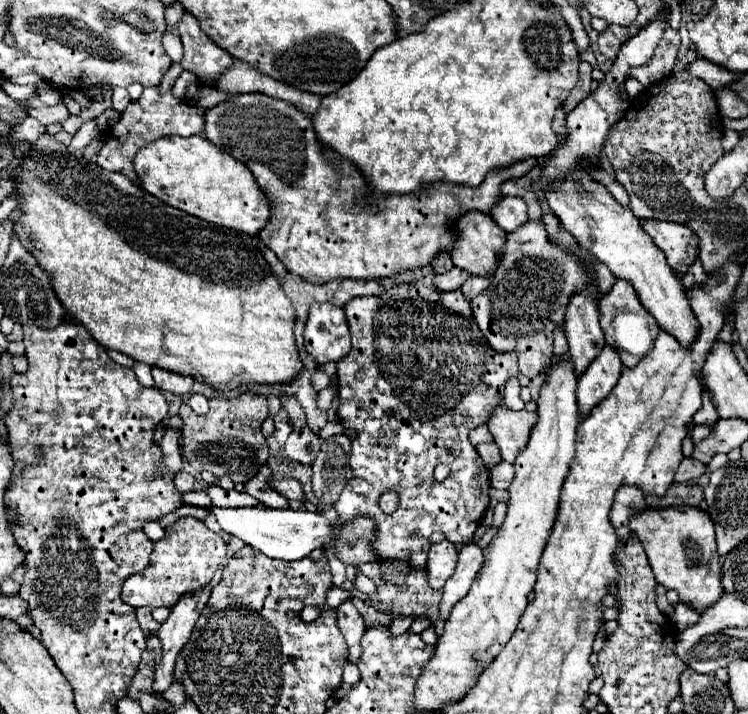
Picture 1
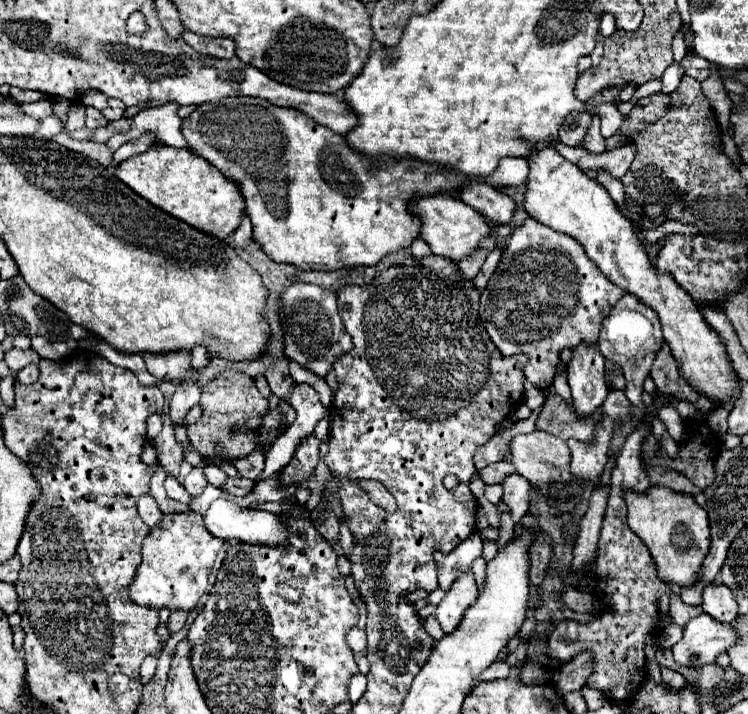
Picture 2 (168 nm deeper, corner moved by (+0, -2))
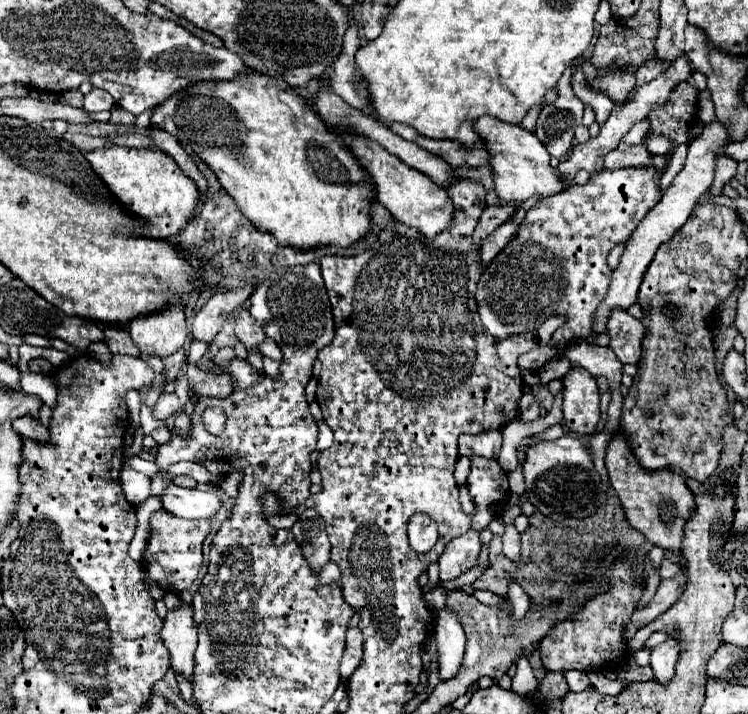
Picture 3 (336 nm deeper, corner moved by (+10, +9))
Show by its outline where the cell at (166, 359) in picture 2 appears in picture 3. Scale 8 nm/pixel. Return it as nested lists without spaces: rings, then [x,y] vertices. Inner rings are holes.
[[[170,305],[162,313],[138,317],[130,323],[128,331],[142,357],[164,359],[182,349],[188,341],[188,325],[180,305]]]

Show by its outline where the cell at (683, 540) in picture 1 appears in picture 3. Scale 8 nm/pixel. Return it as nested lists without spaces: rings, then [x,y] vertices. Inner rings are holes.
[[[616,433],[616,437],[608,445],[606,469],[608,469],[610,485],[614,487],[616,495],[620,497],[622,509],[624,509],[630,525],[634,529],[642,531],[642,535],[646,537],[648,543],[658,545],[672,553],[680,553],[684,525],[690,519],[690,513],[694,513],[694,495],[688,489],[684,477],[670,469],[644,471],[638,465],[638,461],[634,459],[632,451],[628,449],[628,443],[622,439],[620,433]]]

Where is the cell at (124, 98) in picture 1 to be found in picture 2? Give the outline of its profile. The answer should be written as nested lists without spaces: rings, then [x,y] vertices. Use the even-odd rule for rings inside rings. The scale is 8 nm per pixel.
[[[108,100],[106,108],[102,110],[102,114],[108,118],[108,120],[118,120],[122,118],[124,114],[124,104],[120,104],[120,100]]]

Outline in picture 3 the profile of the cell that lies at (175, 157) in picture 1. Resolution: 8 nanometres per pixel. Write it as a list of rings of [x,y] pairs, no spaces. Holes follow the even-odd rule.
[[[110,145],[86,153],[86,159],[102,177],[102,181],[110,187],[110,191],[118,197],[118,201],[146,223],[146,227],[142,229],[144,237],[166,239],[178,235],[190,223],[196,207],[200,205],[198,185],[184,175],[184,171],[178,167],[172,155],[160,149],[134,149]]]

